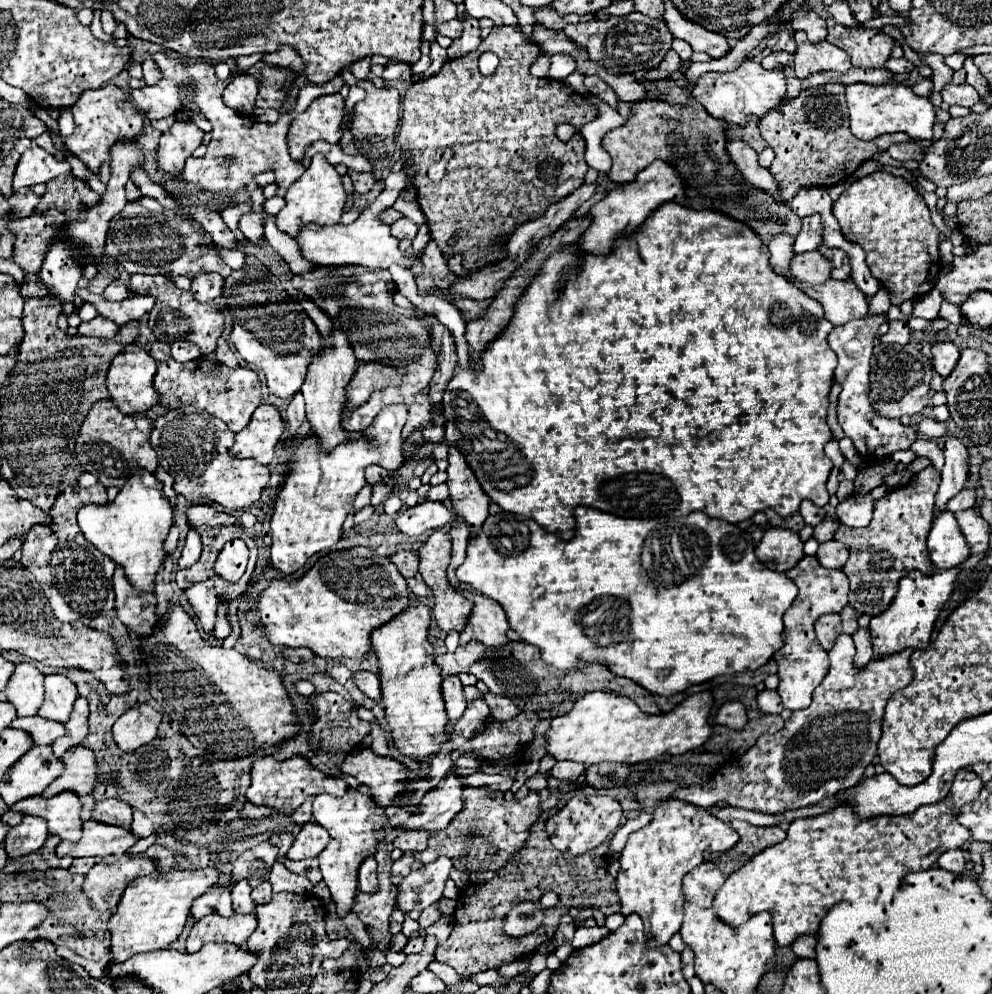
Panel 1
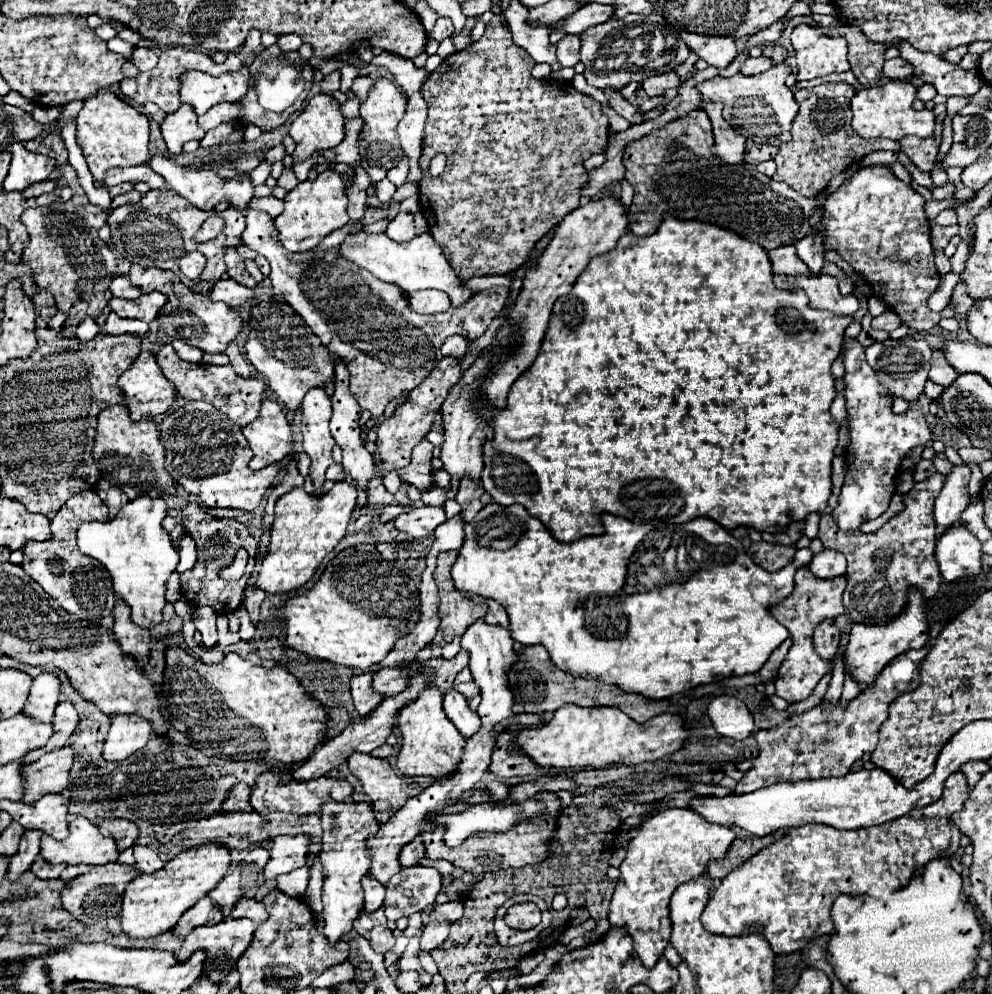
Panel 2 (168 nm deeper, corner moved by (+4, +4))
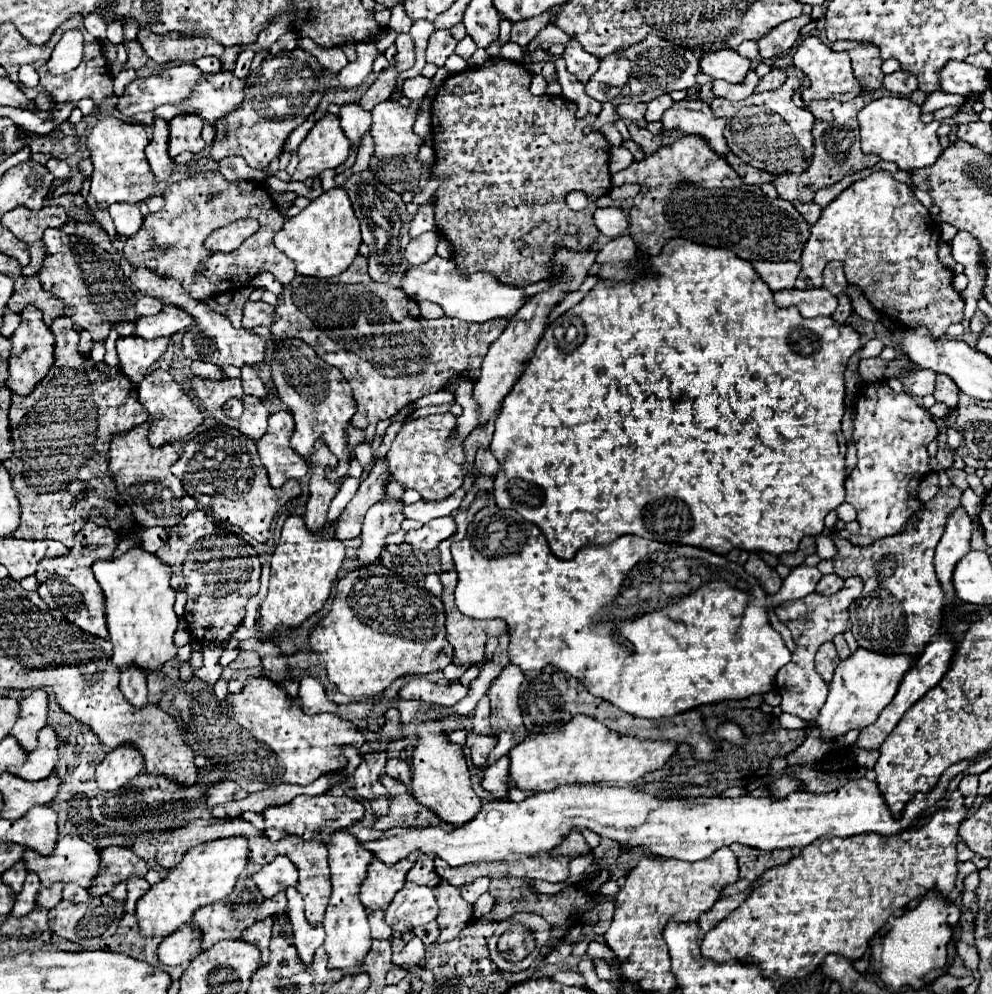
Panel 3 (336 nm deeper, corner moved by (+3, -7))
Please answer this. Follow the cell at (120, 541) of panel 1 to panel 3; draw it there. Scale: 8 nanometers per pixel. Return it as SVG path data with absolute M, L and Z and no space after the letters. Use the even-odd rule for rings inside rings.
M136 545L118 559L96 561L92 571L106 597L106 627L114 645L114 665L124 669L134 663L146 671L160 669L176 655L172 635L178 615L172 609L176 597L176 591L170 587L172 567L162 563L156 553L148 553L142 545Z

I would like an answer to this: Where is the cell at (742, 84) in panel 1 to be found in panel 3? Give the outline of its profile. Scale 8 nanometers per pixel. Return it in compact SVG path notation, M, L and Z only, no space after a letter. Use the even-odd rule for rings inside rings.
M790 77L782 87L754 93L744 101L714 97L710 103L714 115L728 117L732 121L724 131L730 151L758 169L768 169L768 173L802 173L812 157L810 129L814 125L814 117L804 107L796 107L792 103L792 95L798 87L800 79Z

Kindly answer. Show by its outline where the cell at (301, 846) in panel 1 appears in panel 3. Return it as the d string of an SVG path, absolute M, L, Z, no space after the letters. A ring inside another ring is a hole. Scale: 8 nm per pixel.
M276 857L272 863L254 873L252 879L264 897L274 897L288 887L296 887L296 865L292 865L288 857Z

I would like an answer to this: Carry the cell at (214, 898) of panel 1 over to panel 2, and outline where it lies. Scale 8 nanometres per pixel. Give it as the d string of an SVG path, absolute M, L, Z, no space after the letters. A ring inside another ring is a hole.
M201 898L191 910L187 910L181 920L177 922L177 926L173 928L173 932L179 938L187 938L189 932L197 926L209 926L209 924L217 924L223 920L223 914L219 914L219 910L215 910L215 906L211 906L209 898Z

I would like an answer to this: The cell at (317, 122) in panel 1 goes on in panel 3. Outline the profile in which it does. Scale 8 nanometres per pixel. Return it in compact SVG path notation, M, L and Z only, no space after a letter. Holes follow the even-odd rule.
M326 113L314 123L306 139L300 143L296 155L300 157L298 169L292 175L294 181L304 181L306 177L316 177L324 169L334 169L348 159L350 141L340 129L338 115Z

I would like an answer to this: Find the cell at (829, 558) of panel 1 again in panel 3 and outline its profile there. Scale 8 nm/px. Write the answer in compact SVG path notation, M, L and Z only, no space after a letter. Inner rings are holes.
M830 573L830 575L824 575L820 579L820 583L816 585L816 593L822 593L822 595L832 595L836 591L840 591L844 587L844 579L838 577L836 573Z

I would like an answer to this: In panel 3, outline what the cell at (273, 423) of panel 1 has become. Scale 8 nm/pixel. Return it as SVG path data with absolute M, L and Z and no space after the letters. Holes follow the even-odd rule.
M290 411L270 415L268 431L256 441L262 465L268 471L270 485L280 487L286 479L300 479L308 473L306 461L294 453L290 437L294 433L294 419Z

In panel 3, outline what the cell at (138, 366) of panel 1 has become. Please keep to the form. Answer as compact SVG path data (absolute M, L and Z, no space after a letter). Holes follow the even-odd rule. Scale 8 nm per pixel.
M154 369L148 373L148 377L144 377L144 381L138 385L138 401L142 403L142 407L150 417L162 413L162 419L154 419L148 429L148 439L150 439L150 445L154 447L160 447L164 443L174 443L186 437L188 433L192 433L202 423L202 413L192 401L192 397L164 369Z

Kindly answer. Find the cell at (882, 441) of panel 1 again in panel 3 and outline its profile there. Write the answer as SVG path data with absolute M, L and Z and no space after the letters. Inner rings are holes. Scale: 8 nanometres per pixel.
M886 381L880 383L866 383L862 387L862 393L856 399L856 413L854 413L854 447L858 451L858 463L850 477L846 479L846 501L856 509L860 533L850 535L850 541L854 545L870 545L876 539L896 535L904 529L908 517L922 507L922 501L918 499L918 485L922 477L928 473L928 443L934 441L938 435L938 427L934 419L928 415L924 407L918 405L918 401L912 395L898 395L894 393Z

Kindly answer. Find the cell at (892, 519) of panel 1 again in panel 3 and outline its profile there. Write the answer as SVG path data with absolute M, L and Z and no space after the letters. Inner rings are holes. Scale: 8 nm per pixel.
M958 487L940 489L940 493L922 505L908 521L904 533L884 537L868 547L856 547L848 539L834 535L836 545L834 573L840 577L858 575L864 581L862 595L848 607L850 631L864 649L880 653L920 655L924 645L940 627L945 593L934 571L934 549L944 533L948 515L960 505Z

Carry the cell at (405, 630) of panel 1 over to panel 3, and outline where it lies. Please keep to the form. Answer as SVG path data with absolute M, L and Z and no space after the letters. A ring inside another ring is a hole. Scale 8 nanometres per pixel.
M430 719L418 725L416 747L410 763L412 763L410 791L418 803L432 809L442 821L448 821L454 825L464 825L466 821L476 817L482 801L472 789L462 747L448 741L448 735L442 731L442 721Z

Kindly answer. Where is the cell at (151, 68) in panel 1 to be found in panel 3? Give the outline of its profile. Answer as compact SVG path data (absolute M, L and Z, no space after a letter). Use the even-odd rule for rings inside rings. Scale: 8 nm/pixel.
M128 41L128 43L124 43L124 47L126 47L126 51L128 51L128 61L124 63L124 67L142 69L142 67L146 65L146 61L148 61L142 45L140 45L138 41Z

